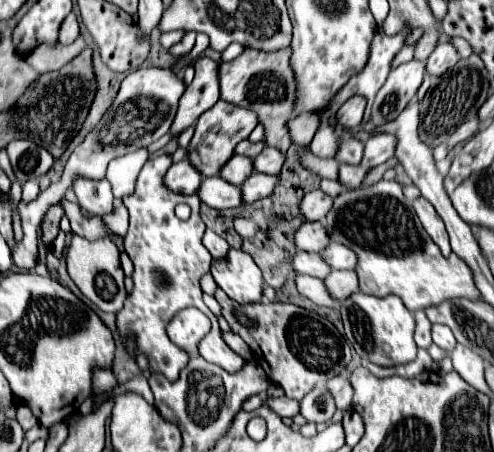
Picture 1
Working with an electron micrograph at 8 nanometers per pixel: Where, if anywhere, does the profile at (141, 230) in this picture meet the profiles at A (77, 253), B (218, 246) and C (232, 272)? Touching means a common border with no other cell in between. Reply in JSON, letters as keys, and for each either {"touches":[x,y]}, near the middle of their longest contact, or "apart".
{"A":{"touches":[122,306]},"B":{"touches":[205,246]},"C":{"touches":[210,265]}}

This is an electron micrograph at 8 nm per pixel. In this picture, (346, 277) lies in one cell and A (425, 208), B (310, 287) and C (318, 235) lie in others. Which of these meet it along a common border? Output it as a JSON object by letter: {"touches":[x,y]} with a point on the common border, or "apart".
{"A":"apart","B":{"touches":[327,290]},"C":"apart"}

